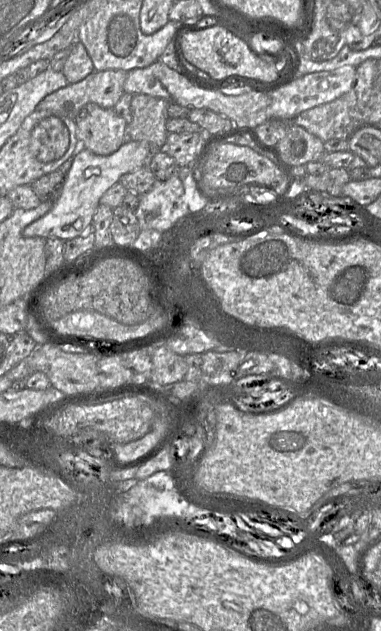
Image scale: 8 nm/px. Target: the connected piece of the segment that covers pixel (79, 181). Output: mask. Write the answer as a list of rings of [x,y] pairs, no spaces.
[[[125,141],[118,150],[106,156],[83,149],[75,156],[70,169],[64,175],[64,184],[51,210],[26,226],[23,235],[45,240],[58,238],[62,241],[79,237],[91,226],[101,196],[116,184],[122,175],[143,167],[145,159],[151,153],[151,146],[147,141]]]

